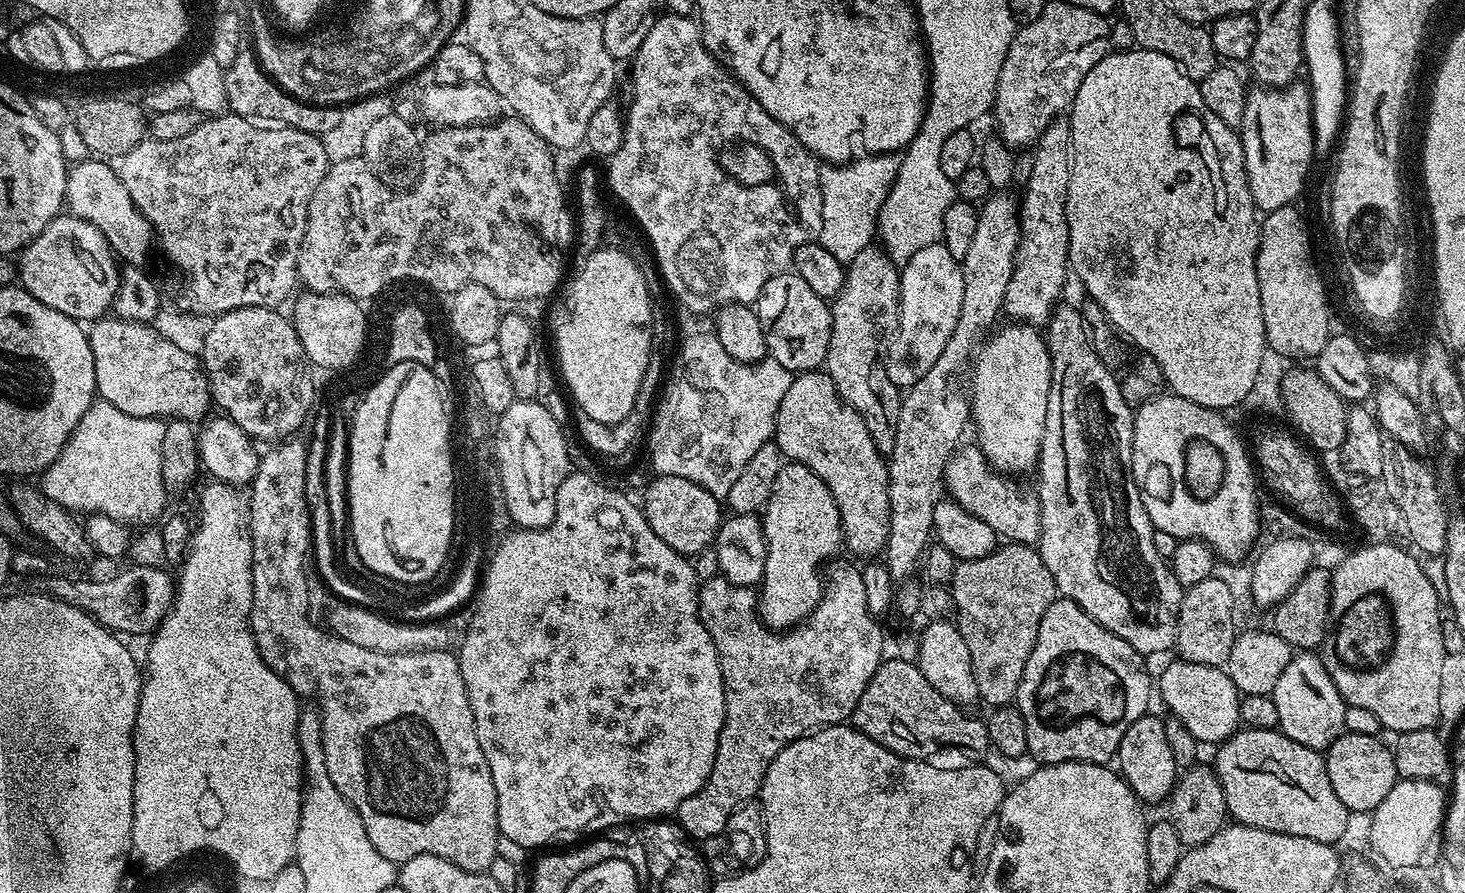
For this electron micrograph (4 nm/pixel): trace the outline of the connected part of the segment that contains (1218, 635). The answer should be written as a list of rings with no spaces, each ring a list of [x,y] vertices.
[[[1213,574],[1202,582],[1190,586],[1180,603],[1176,642],[1174,645],[1179,659],[1191,664],[1205,664],[1211,668],[1228,663],[1230,646],[1234,646],[1234,638],[1238,635],[1236,628],[1236,605],[1238,599],[1230,592],[1228,580]]]

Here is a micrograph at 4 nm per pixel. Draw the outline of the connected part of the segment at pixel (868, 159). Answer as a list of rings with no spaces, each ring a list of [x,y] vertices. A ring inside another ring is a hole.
[[[865,154],[839,166],[821,167],[820,185],[824,197],[822,230],[818,243],[830,250],[834,258],[841,262],[851,262],[863,248],[873,243],[878,230],[878,217],[885,207],[884,195],[890,190],[893,191],[900,161],[901,157],[896,154]]]

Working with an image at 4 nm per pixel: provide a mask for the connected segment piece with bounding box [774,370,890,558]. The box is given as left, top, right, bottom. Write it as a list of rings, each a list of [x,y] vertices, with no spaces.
[[[827,371],[799,373],[778,406],[774,441],[785,461],[810,469],[830,490],[840,511],[843,543],[856,556],[876,558],[888,541],[890,494],[888,465],[874,446],[866,422],[836,393]]]

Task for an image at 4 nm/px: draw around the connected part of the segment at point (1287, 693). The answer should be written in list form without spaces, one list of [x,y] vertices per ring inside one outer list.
[[[1316,654],[1293,655],[1271,697],[1278,710],[1279,731],[1294,742],[1302,742],[1302,746],[1327,750],[1344,732],[1344,699],[1338,686],[1334,686],[1331,671],[1324,669]]]

